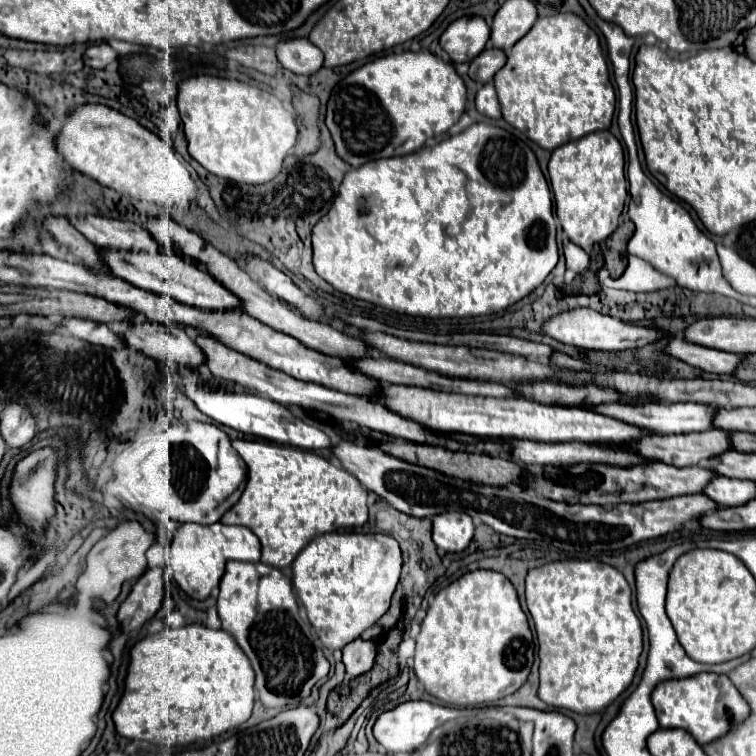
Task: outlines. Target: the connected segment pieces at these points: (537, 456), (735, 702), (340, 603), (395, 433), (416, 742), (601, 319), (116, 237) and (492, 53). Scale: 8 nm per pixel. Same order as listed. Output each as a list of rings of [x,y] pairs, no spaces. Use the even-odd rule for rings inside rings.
[[[494,439],[494,441],[506,441],[514,449],[510,457],[522,461],[524,465],[572,465],[572,463],[612,463],[620,467],[628,465],[640,465],[648,463],[648,459],[642,459],[638,455],[626,453],[626,451],[614,451],[604,449],[592,443],[540,443],[540,441],[528,441],[528,439]]]
[[[698,673],[688,679],[662,681],[654,687],[650,699],[660,727],[686,729],[700,745],[722,737],[732,725],[740,723],[750,713],[746,701],[730,683],[730,679],[716,673]]]
[[[334,531],[312,539],[292,563],[292,585],[306,607],[308,621],[312,623],[318,639],[328,649],[342,649],[350,641],[358,639],[364,629],[372,627],[390,607],[392,593],[396,589],[402,569],[402,555],[396,539],[381,533],[352,533]]]
[[[200,335],[196,337],[196,343],[198,347],[206,353],[206,367],[210,369],[212,375],[216,375],[218,381],[224,381],[228,385],[236,385],[236,387],[242,387],[246,391],[258,391],[260,395],[266,395],[270,397],[272,401],[276,403],[284,403],[284,405],[298,405],[298,407],[304,407],[304,409],[312,409],[312,411],[320,411],[320,413],[326,413],[342,423],[354,423],[358,425],[360,429],[368,429],[368,431],[376,431],[380,435],[392,435],[392,437],[400,437],[400,439],[408,439],[412,443],[428,443],[428,445],[440,445],[448,451],[466,451],[468,445],[466,443],[456,443],[456,439],[448,439],[448,435],[442,435],[430,427],[424,427],[422,423],[416,423],[412,419],[404,419],[400,415],[396,415],[394,411],[390,411],[388,407],[384,407],[382,403],[378,401],[372,401],[372,399],[366,399],[366,397],[358,397],[358,395],[348,395],[348,393],[342,393],[342,391],[336,391],[336,389],[328,389],[324,385],[318,385],[318,383],[308,383],[308,381],[300,381],[300,379],[294,379],[286,373],[280,373],[260,361],[254,361],[242,353],[236,353],[232,351],[230,347],[224,347],[218,339],[212,339],[208,335]]]
[[[406,701],[396,705],[394,709],[382,713],[376,723],[374,723],[374,737],[376,741],[388,751],[388,753],[410,753],[414,749],[418,749],[430,735],[432,729],[436,729],[438,725],[460,717],[462,711],[460,709],[452,709],[452,707],[442,707],[442,705],[434,705],[428,701]]]
[[[576,307],[576,309],[562,311],[558,315],[548,317],[542,323],[542,333],[560,341],[560,343],[566,343],[566,345],[574,345],[574,347],[580,347],[580,349],[600,349],[600,351],[634,349],[634,347],[642,347],[646,343],[652,343],[654,339],[660,337],[660,333],[654,331],[654,329],[624,323],[616,317],[608,317],[608,315],[598,313],[594,309],[588,309],[588,307]]]
[[[88,215],[84,219],[74,219],[74,227],[86,235],[86,239],[90,239],[96,247],[100,249],[108,249],[108,251],[156,251],[160,247],[160,243],[156,243],[156,239],[152,239],[152,235],[136,223],[130,221],[116,221],[116,219],[106,219],[106,217],[98,217],[98,215]]]
[[[486,47],[472,63],[470,63],[470,71],[468,71],[468,77],[472,81],[478,81],[478,83],[490,83],[494,73],[504,67],[506,63],[506,55],[494,47]]]

